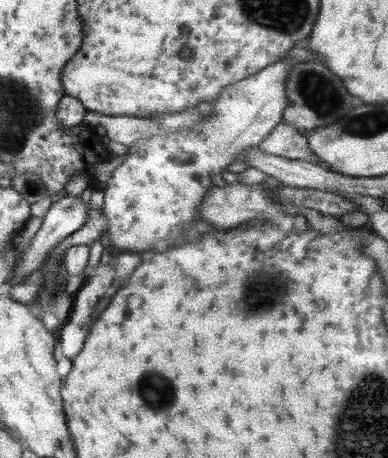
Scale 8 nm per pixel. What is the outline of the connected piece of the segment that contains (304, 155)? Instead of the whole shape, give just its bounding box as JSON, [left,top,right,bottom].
[260,121,321,165]

